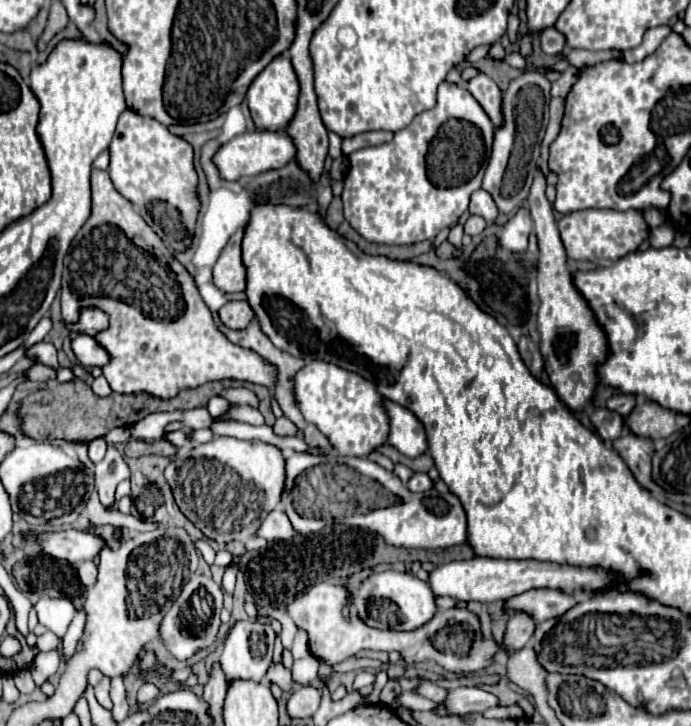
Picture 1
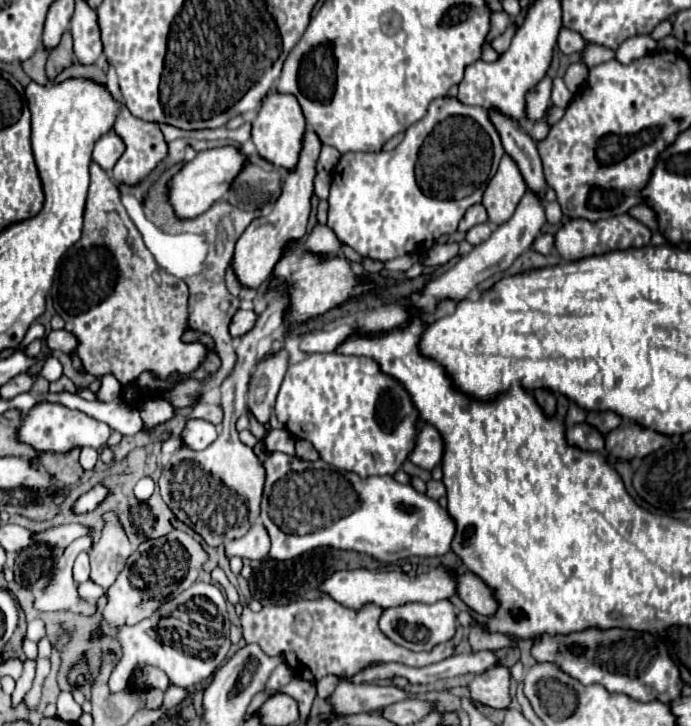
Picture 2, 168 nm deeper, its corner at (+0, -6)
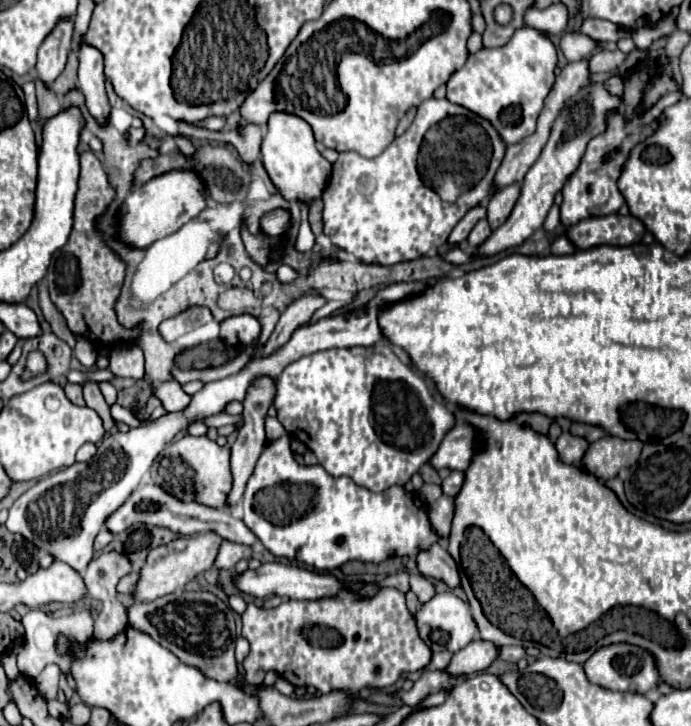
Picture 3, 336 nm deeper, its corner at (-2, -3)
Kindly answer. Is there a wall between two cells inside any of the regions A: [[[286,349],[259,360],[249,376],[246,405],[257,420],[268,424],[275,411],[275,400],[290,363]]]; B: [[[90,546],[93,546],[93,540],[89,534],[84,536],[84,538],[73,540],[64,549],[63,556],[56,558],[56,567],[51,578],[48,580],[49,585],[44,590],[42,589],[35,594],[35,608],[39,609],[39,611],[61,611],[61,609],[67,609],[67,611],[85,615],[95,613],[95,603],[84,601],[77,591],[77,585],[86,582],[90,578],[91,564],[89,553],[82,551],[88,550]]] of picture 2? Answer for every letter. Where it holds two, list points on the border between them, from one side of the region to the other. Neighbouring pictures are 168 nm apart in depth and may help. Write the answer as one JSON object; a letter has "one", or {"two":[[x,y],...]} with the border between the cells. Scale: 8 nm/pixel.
{"A":"one","B":{"two":[[83,551],[72,562],[72,578],[77,584]]}}

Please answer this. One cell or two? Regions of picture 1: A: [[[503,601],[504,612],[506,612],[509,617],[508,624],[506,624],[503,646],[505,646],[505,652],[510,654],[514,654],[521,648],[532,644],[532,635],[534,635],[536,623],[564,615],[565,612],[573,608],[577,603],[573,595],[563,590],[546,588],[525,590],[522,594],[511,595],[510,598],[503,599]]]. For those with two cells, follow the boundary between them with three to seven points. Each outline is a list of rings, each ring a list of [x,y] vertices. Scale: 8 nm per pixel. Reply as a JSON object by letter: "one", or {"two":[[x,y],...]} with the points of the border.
{"A":{"two":[[509,617],[515,612],[524,612],[535,623]]}}

